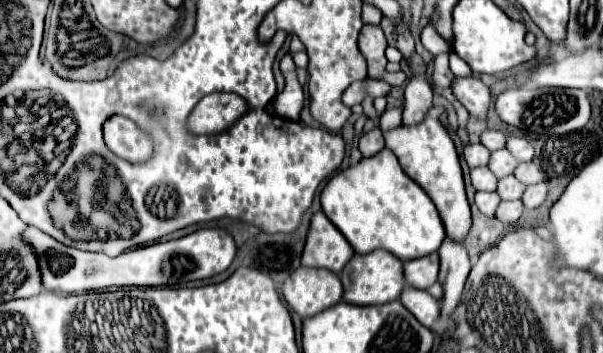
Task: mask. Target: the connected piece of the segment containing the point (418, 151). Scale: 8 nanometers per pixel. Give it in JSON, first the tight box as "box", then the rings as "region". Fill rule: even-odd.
{"box":[384,106,470,242],"region":[[[434,106],[422,124],[398,126],[398,128],[386,132],[384,140],[386,140],[386,148],[390,148],[396,154],[402,170],[410,178],[414,178],[422,186],[422,190],[426,190],[430,200],[436,204],[446,234],[452,240],[464,242],[464,238],[470,232],[470,206],[466,200],[460,158],[456,154],[452,138],[448,136],[446,128],[438,120],[440,114],[442,114],[442,108]]]}

